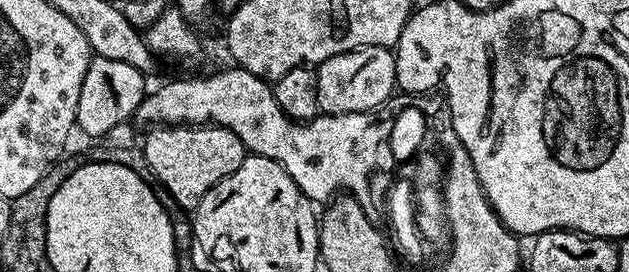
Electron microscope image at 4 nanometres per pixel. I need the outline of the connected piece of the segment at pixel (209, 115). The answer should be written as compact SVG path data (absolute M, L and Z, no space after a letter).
M230 68L213 73L209 77L169 81L153 93L148 92L135 112L136 122L148 124L149 127L157 124L163 127L180 124L225 126L241 139L250 154L273 159L291 178L299 177L299 181L303 181L300 191L312 203L330 202L333 195L340 191L349 193L353 189L363 189L363 177L373 177L377 173L373 168L375 162L381 158L385 161L393 159L392 152L388 149L391 125L406 107L415 106L415 101L423 101L423 105L427 105L427 101L435 101L435 109L423 109L423 105L419 105L417 109L425 115L427 120L431 118L431 113L443 113L443 117L447 117L447 129L451 129L451 133L456 131L453 127L452 108L449 107L446 96L437 91L430 94L399 93L393 95L386 104L380 105L377 109L371 109L369 112L319 114L309 122L296 122L277 103L274 88L270 82L253 75L247 69Z

